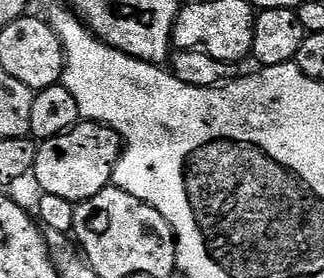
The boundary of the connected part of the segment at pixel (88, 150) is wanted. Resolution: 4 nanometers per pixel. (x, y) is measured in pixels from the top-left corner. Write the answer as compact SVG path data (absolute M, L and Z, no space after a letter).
M84 120L68 133L50 137L36 148L33 178L40 185L38 188L49 195L61 195L61 199L76 203L87 201L112 184L111 176L120 156L119 135L107 125Z

